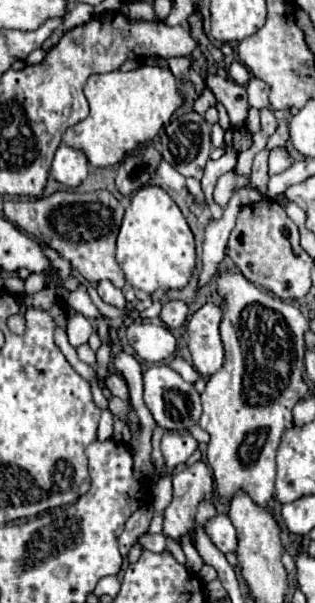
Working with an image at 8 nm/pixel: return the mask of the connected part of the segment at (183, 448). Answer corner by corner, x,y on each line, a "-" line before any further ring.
165,431
161,441
161,453
165,459
167,477
179,463
185,463
193,451
197,449
197,441
191,435
181,435
179,431

